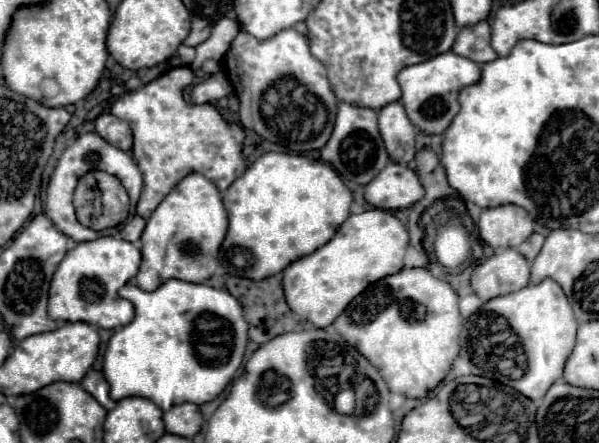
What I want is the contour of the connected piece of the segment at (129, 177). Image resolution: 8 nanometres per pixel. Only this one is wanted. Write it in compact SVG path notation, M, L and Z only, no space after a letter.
M89 132L89 134L83 134L79 136L73 144L69 144L65 148L65 152L61 154L57 166L55 166L55 172L51 176L51 182L49 182L49 188L47 188L47 198L45 198L45 214L47 218L53 220L53 224L67 236L71 236L75 242L87 242L87 240L95 240L99 236L107 236L111 234L111 230L103 230L103 232L95 232L91 228L85 228L77 222L75 218L75 210L73 210L73 204L71 204L71 198L73 198L73 188L77 184L77 180L87 174L89 170L103 170L107 174L115 174L121 184L125 186L125 190L129 192L129 198L131 198L131 204L135 206L137 200L139 200L139 192L141 192L141 186L143 186L143 178L141 178L141 172L133 160L131 154L111 146L107 140L99 138L99 134L95 132Z

